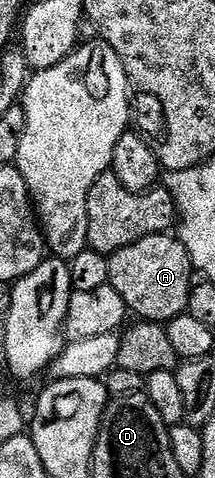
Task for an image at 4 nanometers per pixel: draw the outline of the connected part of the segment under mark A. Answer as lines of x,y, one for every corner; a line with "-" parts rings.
158,232
126,246
108,257
109,281
125,302
126,309
151,324
167,324
186,313
190,284
195,276
190,254
178,237

